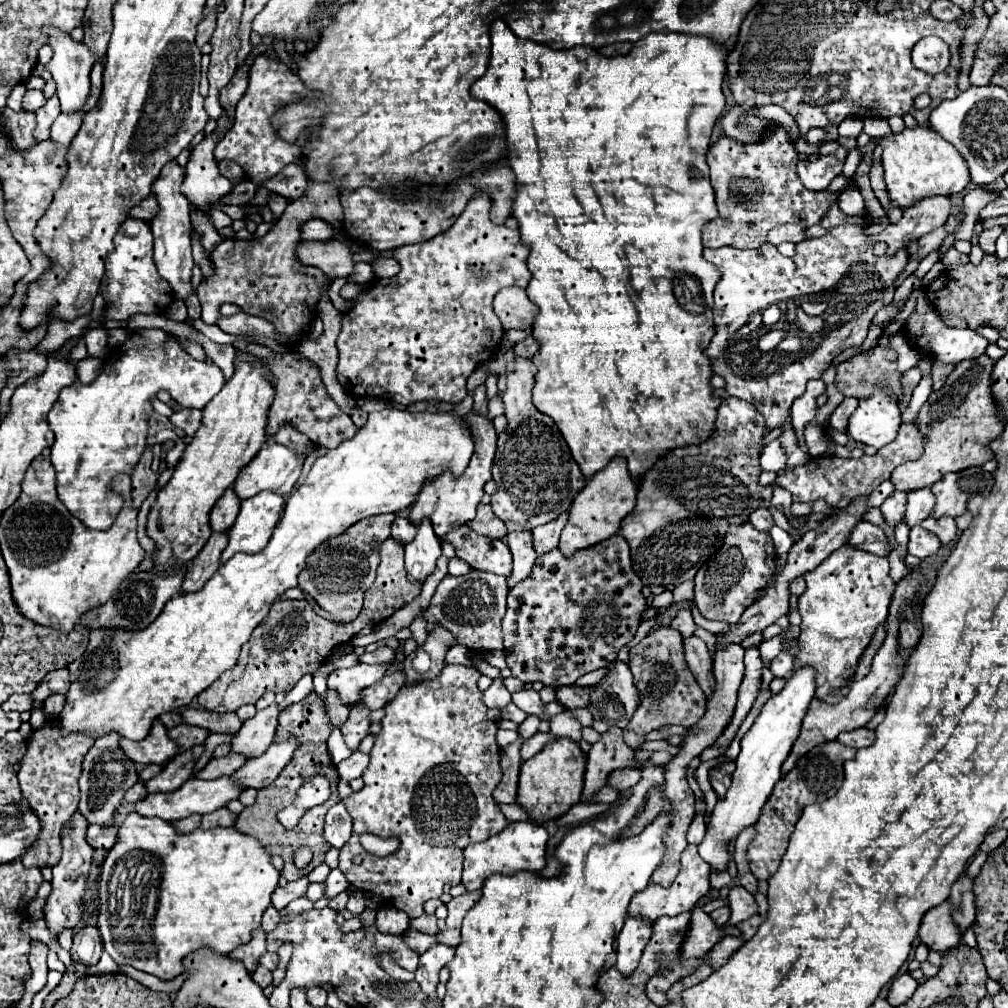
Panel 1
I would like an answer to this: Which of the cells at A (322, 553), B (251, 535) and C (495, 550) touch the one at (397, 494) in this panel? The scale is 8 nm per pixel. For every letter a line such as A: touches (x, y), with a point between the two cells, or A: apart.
A: touches (339, 535)
B: touches (264, 546)
C: apart

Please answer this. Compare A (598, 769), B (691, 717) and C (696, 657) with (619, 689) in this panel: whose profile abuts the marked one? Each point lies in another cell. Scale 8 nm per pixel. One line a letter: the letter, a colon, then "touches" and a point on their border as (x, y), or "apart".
A: touches (616, 726)
B: touches (637, 692)
C: apart

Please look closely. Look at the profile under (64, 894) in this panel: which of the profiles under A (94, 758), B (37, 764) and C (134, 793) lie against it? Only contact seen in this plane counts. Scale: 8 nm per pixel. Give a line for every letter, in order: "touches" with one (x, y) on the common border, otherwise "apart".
A: touches (84, 816)
B: touches (60, 838)
C: apart

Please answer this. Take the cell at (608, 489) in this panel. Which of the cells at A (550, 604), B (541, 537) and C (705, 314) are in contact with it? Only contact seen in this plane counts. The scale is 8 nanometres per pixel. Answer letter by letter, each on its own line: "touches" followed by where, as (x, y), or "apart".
A: touches (585, 548)
B: touches (562, 529)
C: touches (608, 463)

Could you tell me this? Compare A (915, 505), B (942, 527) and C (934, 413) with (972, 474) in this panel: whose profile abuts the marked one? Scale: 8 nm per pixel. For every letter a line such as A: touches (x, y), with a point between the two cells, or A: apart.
A: touches (935, 499)
B: touches (943, 515)
C: touches (955, 471)

